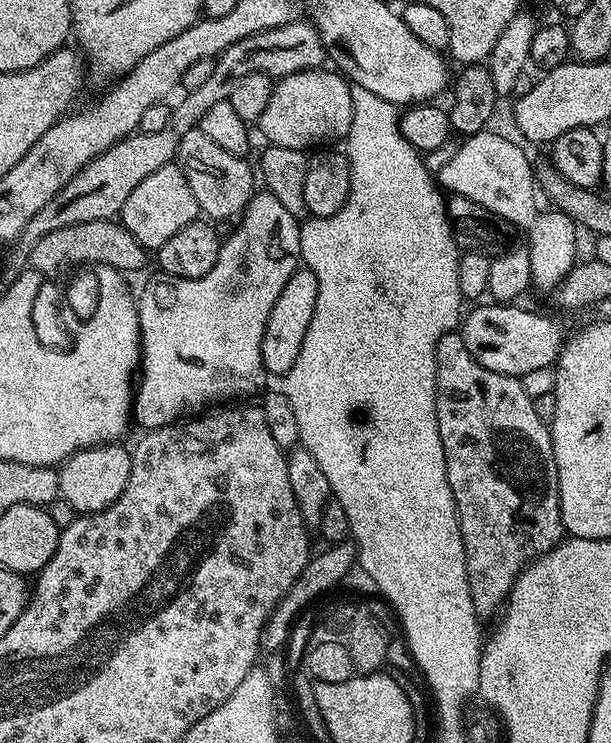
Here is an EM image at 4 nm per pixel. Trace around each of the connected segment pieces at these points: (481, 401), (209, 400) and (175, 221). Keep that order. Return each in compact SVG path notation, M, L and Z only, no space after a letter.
M453 330L444 335L436 344L436 413L438 414L438 434L442 438L442 446L446 454L446 478L450 482L450 490L454 494L456 516L460 520L460 533L466 554L466 570L470 582L470 598L474 602L477 613L487 618L492 611L499 609L507 601L508 592L516 580L516 575L529 560L542 552L549 552L555 544L565 539L564 524L560 521L560 487L556 481L556 459L552 457L552 429L540 417L536 409L537 401L526 394L521 381L515 376L498 374L494 370L486 370L472 357L470 350L462 342L459 331Z
M260 190L244 207L238 223L240 225L229 236L223 237L218 262L214 262L210 274L193 280L156 274L141 290L140 296L138 292L140 373L134 388L134 420L141 424L141 429L151 430L177 423L189 415L188 408L204 410L231 401L228 400L231 396L248 396L264 384L266 371L262 360L262 338L267 318L283 287L301 267L301 221L283 208L274 194Z
M173 162L154 170L154 174L142 178L130 198L122 206L118 217L130 234L145 250L155 250L163 246L171 236L178 234L182 226L190 226L201 215L198 198L194 198L194 190L190 190L190 182L186 182L186 174L179 163Z

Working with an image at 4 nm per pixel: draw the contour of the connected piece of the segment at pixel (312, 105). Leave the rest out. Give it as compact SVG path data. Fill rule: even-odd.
M326 68L300 71L283 76L275 83L270 102L256 121L269 143L305 151L313 143L347 137L353 121L351 85L343 75L331 71Z

